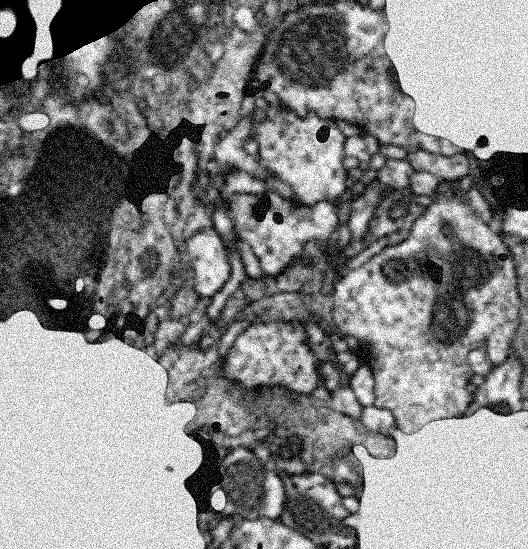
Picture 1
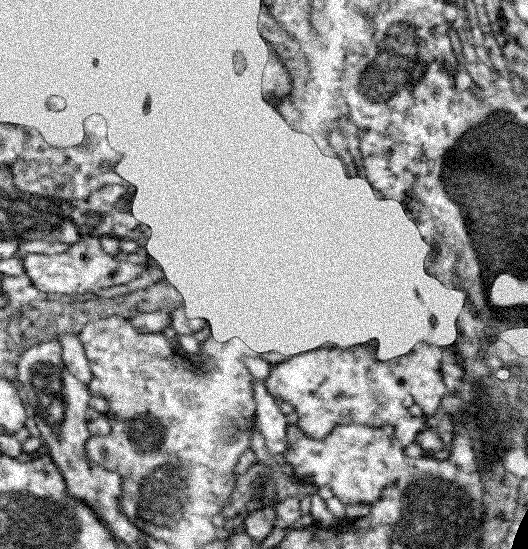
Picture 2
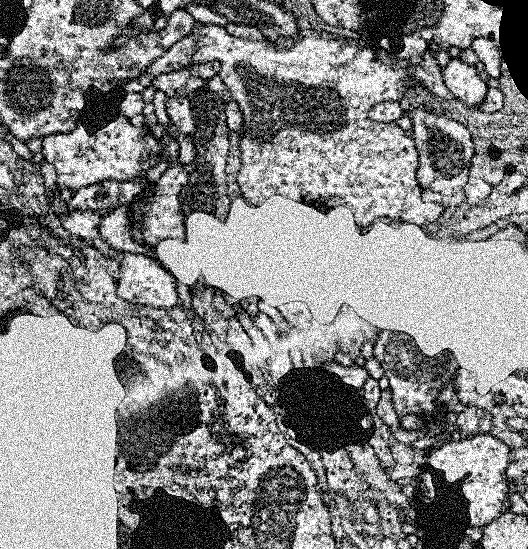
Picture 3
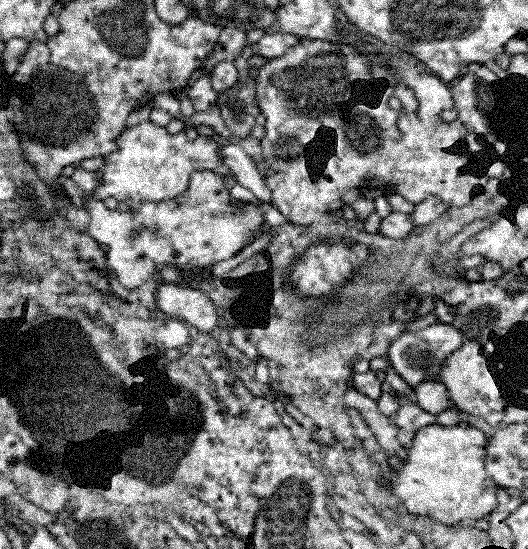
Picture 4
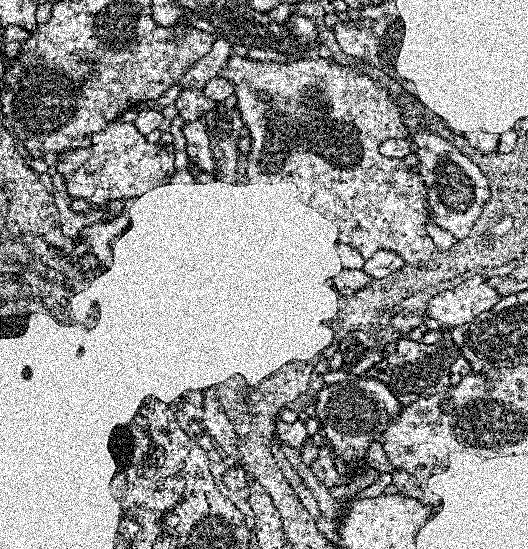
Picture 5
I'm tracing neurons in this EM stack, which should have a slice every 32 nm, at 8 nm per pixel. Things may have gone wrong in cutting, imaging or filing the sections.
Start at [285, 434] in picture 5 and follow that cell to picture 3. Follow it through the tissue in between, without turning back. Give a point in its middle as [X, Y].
[352, 379]

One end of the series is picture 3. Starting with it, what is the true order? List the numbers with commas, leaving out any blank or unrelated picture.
3, 5, 1, 4, 2

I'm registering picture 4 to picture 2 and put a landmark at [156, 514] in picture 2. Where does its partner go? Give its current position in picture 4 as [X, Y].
[326, 63]

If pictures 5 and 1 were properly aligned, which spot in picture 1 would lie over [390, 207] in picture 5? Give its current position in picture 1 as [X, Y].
[431, 394]

